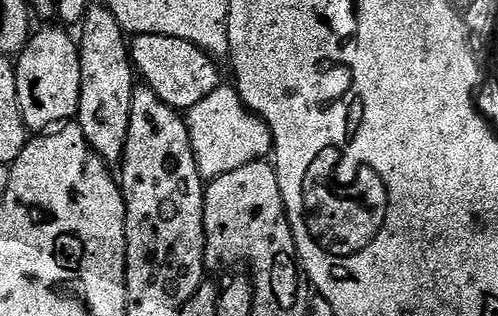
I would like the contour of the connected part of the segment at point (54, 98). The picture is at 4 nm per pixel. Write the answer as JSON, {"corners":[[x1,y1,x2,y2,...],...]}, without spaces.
{"corners":[[44,27,44,30,33,32,32,36,28,38,28,45,18,54,18,60,16,61,16,78,18,79,18,103,20,104,20,110,24,116,24,123,32,131,48,131,53,127,59,126,61,123,68,123,73,120,80,112,80,92,82,91,82,67,80,66,80,46,77,38,72,37,67,28,59,27,60,29,52,29,56,27]]}

